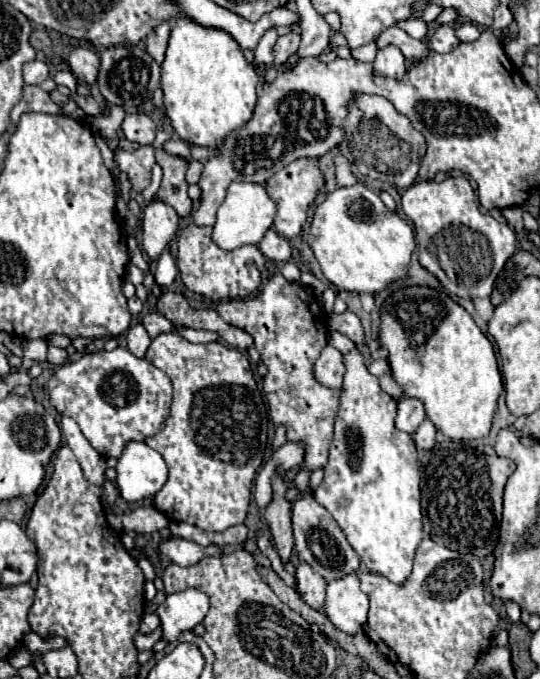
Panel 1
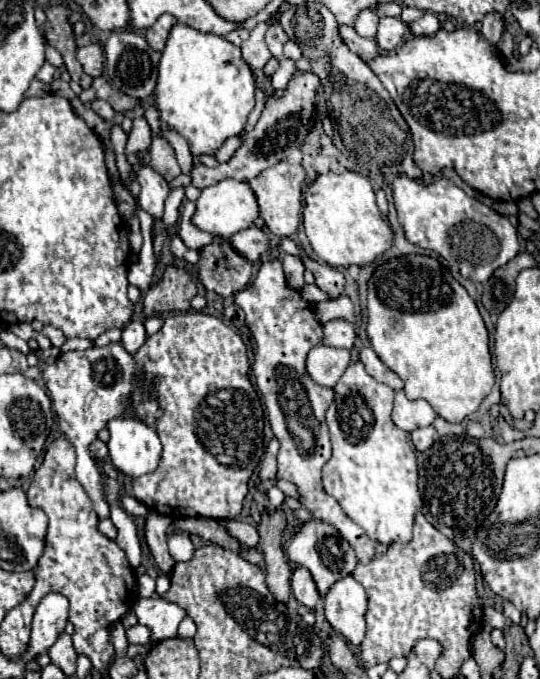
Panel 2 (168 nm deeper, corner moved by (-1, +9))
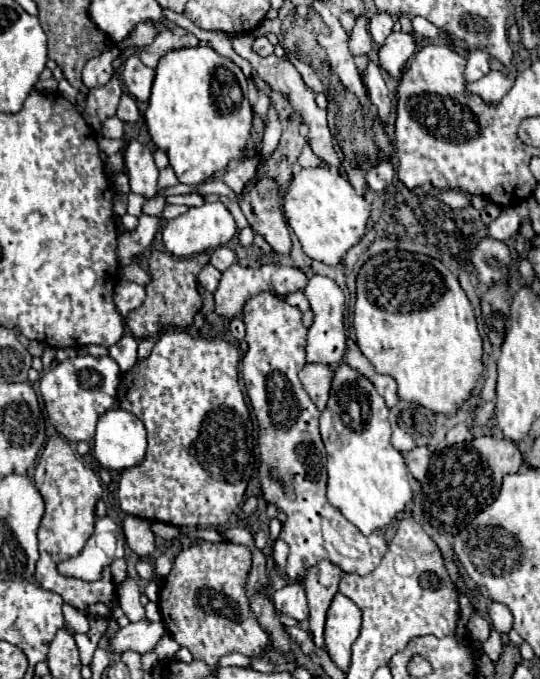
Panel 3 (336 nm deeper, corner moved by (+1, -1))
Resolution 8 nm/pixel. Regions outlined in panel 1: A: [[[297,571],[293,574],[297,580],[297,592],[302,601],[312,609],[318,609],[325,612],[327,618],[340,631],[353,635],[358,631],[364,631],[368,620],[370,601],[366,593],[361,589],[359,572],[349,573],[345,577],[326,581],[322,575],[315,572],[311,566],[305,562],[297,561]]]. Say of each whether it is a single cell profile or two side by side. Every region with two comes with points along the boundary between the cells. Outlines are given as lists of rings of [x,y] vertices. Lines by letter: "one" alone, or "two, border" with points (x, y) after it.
A: two, border (328, 581), (325, 587), (323, 610)

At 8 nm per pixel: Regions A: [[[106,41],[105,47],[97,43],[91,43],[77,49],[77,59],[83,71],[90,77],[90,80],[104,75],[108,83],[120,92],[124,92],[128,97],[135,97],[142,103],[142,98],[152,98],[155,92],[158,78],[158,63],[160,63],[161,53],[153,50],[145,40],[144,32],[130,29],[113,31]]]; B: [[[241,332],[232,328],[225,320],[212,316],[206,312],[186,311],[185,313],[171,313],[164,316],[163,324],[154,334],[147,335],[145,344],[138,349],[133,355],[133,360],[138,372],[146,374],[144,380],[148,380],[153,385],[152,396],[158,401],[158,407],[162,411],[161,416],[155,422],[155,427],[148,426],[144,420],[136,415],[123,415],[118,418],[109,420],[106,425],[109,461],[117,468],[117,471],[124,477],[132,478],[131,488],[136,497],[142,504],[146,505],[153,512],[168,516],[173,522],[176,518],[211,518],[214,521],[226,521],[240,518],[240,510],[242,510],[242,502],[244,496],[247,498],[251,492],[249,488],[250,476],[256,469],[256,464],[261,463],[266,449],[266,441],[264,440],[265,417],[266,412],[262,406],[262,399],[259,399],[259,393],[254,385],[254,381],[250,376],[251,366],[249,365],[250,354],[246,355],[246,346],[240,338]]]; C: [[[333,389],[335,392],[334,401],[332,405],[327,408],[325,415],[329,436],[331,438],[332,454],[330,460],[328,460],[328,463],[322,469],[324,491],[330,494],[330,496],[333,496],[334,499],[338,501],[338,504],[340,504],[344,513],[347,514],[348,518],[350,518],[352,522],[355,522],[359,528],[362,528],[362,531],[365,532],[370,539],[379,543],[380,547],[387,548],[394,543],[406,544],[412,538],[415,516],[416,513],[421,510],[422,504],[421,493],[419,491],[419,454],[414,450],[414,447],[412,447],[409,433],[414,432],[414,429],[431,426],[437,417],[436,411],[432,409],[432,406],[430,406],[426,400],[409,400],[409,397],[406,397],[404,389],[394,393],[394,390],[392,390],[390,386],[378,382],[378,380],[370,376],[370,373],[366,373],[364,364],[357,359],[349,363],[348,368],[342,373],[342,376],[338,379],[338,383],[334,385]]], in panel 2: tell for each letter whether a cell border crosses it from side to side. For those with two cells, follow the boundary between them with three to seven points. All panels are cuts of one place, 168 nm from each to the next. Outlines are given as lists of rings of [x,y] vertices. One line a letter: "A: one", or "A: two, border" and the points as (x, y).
A: two, border (103, 47), (104, 61), (104, 74)
B: two, border (154, 428), (161, 444), (161, 454), (157, 466), (152, 471), (132, 479)
C: two, border (395, 393), (390, 416), (393, 423), (399, 429), (408, 433)

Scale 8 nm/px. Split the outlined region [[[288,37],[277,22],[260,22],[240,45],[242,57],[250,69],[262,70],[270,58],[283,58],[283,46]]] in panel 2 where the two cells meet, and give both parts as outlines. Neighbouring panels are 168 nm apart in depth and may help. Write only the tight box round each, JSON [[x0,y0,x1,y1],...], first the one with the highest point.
[[265,22,289,59],[240,22,272,70]]

